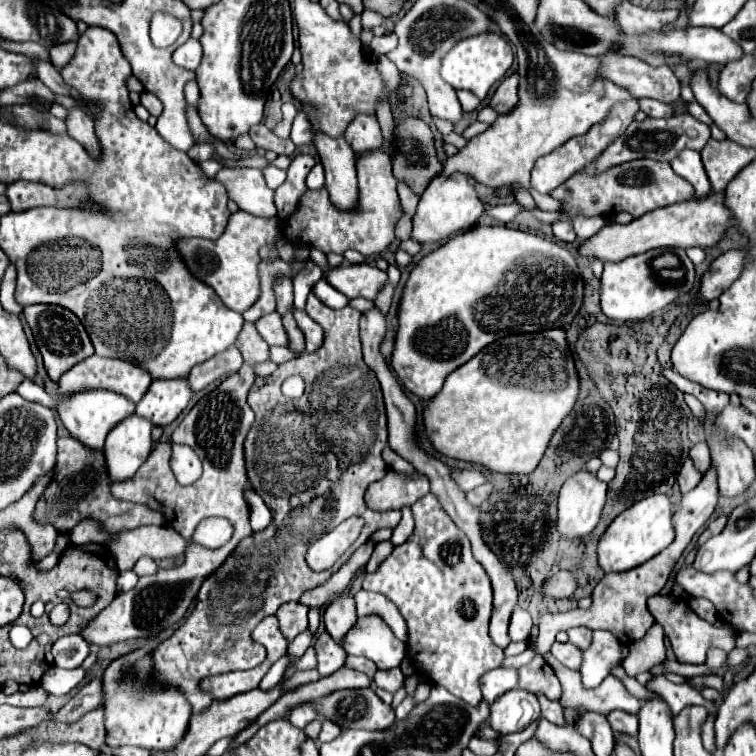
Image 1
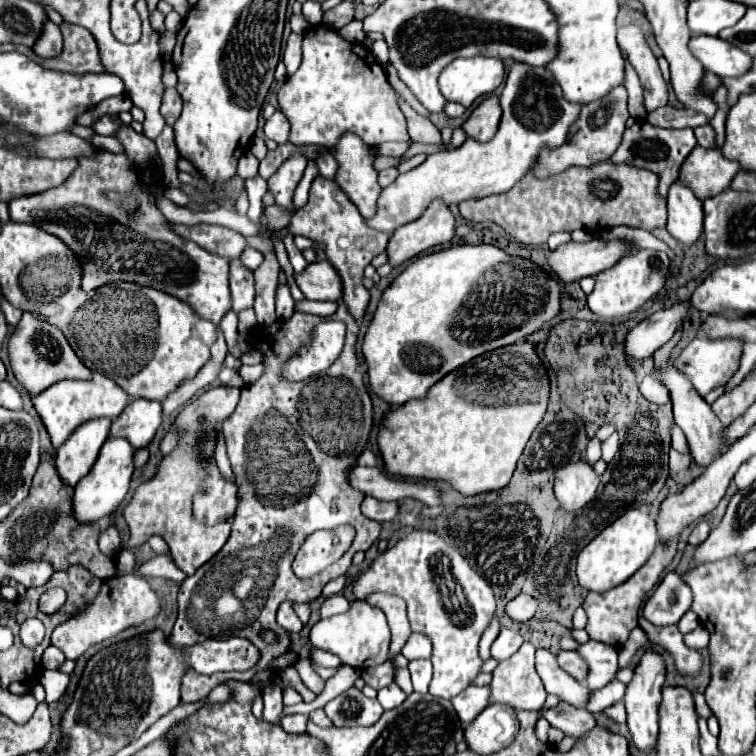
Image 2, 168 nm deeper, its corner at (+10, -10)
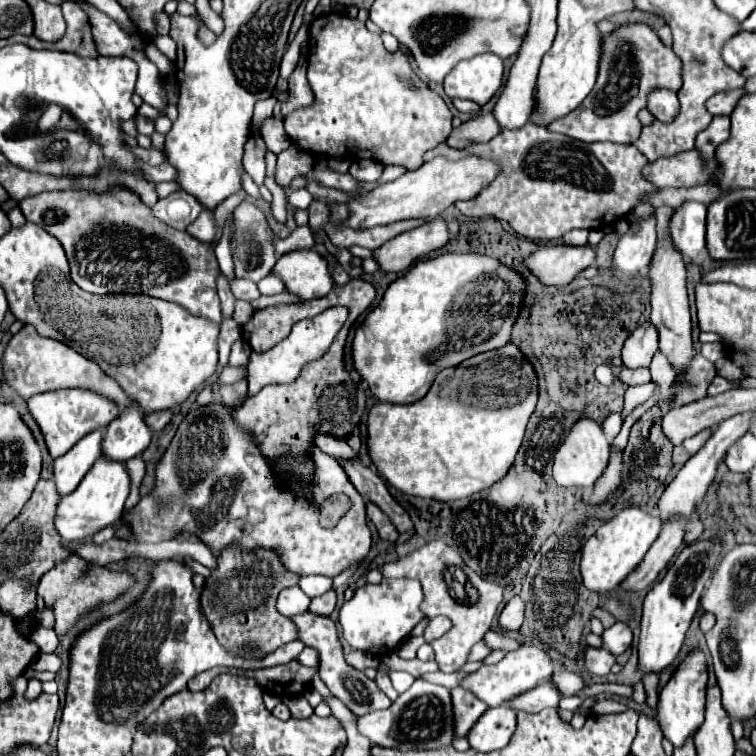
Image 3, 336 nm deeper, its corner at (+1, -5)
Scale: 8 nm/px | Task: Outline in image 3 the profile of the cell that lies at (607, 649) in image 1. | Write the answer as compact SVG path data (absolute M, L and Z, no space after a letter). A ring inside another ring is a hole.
M615 622L611 628L607 628L601 634L601 638L603 638L603 648L607 648L613 656L619 656L631 646L633 634L631 634L631 628L627 624Z

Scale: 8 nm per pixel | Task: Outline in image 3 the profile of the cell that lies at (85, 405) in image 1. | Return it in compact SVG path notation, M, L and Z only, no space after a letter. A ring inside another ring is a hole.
M93 430L85 438L81 438L65 456L55 458L55 484L59 494L71 494L83 476L91 470L95 460L101 456L101 442L103 442L103 432Z

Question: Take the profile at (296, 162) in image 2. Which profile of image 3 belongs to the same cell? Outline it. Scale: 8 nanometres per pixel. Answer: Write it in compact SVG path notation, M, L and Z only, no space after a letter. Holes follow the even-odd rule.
M337 12L318 16L310 24L308 43L307 80L315 94L315 104L291 112L285 120L285 132L299 148L331 158L375 158L381 164L401 164L407 170L415 170L427 150L449 138L453 116L443 98L417 78L403 52L387 52L381 36L369 32L363 22Z

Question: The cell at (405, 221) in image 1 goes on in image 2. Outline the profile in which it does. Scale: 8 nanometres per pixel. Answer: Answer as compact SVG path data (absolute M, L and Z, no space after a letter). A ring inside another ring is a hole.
M514 63L500 95L500 107L500 127L488 143L466 139L462 147L432 153L422 165L398 175L394 183L382 189L376 213L366 219L366 225L376 231L394 233L408 221L416 221L434 199L458 205L466 199L482 199L512 189L536 161L542 145L558 147L568 139L568 129L578 119L582 105L564 101L562 91L544 67Z

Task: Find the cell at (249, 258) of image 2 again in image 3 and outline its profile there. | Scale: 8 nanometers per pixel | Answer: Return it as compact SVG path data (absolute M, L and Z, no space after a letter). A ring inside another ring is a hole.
M297 226L287 238L275 240L273 246L275 246L275 254L283 256L283 254L287 254L291 250L303 250L303 248L309 250L309 248L315 246L315 240L313 240L311 230L307 226Z

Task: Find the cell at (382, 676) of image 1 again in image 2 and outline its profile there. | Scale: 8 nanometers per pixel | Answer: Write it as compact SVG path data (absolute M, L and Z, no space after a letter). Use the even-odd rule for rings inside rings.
M384 661L378 667L368 667L362 671L362 679L374 689L388 687L394 681L394 665L390 661Z

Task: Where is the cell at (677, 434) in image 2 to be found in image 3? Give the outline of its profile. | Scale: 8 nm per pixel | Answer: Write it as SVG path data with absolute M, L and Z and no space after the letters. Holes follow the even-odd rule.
M659 352L655 354L655 358L653 358L653 362L651 362L649 368L651 368L653 380L661 388L661 398L659 400L667 404L667 400L673 398L673 394L675 394L675 392L671 392L671 388L673 388L673 370L667 366L667 360Z

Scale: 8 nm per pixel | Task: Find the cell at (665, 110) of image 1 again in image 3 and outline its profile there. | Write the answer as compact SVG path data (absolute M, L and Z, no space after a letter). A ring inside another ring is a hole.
M731 90L731 92L719 92L713 98L707 100L707 112L711 116L719 116L719 114L731 114L737 100L743 96L743 90Z

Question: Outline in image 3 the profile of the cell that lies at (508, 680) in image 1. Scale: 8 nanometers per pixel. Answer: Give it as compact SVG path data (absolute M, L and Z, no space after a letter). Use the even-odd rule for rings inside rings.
M455 688L451 690L451 696L455 706L455 736L467 736L473 724L487 710L487 704L467 688Z

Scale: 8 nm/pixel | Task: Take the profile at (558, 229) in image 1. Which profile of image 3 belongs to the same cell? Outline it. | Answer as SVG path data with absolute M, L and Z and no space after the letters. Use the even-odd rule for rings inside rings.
M571 230L563 236L563 242L573 244L573 246L583 246L587 244L587 236L589 236L589 230Z

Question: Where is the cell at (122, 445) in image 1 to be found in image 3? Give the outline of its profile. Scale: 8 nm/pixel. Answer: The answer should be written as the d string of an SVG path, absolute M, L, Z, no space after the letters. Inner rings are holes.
M101 456L95 462L95 466L87 472L83 482L77 486L77 490L61 498L61 502L57 506L55 528L59 530L59 534L63 538L87 540L101 528L115 524L121 518L121 512L123 512L129 492L131 492L131 478L125 468L125 462Z

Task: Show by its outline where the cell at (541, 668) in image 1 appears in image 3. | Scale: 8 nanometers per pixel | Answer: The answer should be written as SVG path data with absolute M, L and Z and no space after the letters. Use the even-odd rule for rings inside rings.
M521 644L517 650L509 652L501 662L495 666L483 666L477 672L473 672L461 686L469 688L477 698L487 702L487 706L501 706L509 704L513 698L537 688L543 682L549 682L553 676L553 662L547 654L547 650L539 644Z

